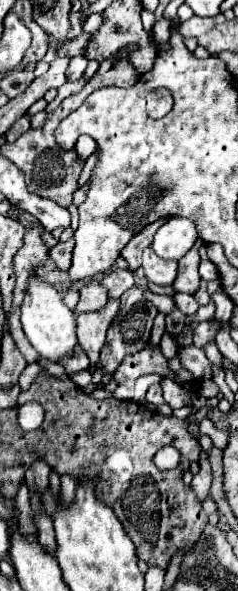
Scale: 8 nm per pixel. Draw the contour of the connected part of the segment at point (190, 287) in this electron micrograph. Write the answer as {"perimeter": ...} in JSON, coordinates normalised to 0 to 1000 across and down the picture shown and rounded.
{"perimeter":[[[832,401],[815,418],[748,442],[748,469],[731,475],[731,492],[773,492],[815,499],[832,482],[840,482],[840,465],[832,465],[832,445],[840,445],[840,421],[857,418],[857,408]]]}

